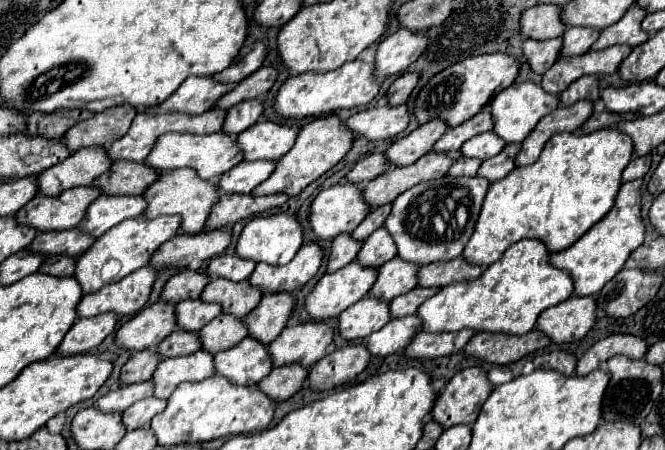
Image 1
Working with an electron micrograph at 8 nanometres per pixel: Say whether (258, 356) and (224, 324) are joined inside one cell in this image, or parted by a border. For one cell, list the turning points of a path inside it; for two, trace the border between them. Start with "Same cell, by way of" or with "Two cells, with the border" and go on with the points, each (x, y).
Two cells, with the border (213, 356), (217, 355), (220, 351), (232, 349), (234, 345), (237, 345), (248, 336)

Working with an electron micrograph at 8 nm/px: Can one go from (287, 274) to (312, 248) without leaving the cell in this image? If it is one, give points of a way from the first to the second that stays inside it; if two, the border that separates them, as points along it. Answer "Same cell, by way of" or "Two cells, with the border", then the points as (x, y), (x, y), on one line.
Same cell, by way of (297, 266)

